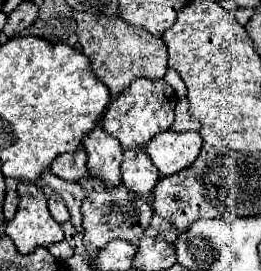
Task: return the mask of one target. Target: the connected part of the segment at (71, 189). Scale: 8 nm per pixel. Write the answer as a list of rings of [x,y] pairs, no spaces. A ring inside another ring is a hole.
[[[49,169],[43,171],[43,175],[39,175],[39,181],[47,187],[51,187],[57,195],[63,197],[65,205],[69,207],[69,213],[71,213],[71,223],[75,225],[75,229],[79,231],[81,235],[81,201],[85,197],[83,189],[79,187],[79,183],[71,183],[71,181],[65,181],[65,179],[59,179],[57,175],[53,175]]]

